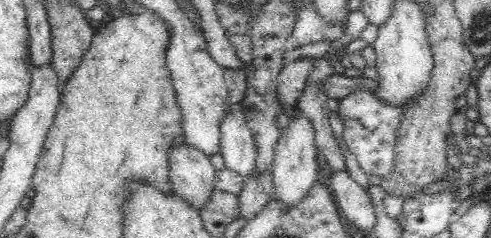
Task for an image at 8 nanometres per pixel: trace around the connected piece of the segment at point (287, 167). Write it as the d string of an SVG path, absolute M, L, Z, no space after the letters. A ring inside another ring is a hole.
M296 110L296 117L291 118L288 125L280 131L272 161L273 183L275 184L273 201L279 200L285 206L301 202L311 191L317 181L320 164L319 149L315 143L315 130L307 116Z

